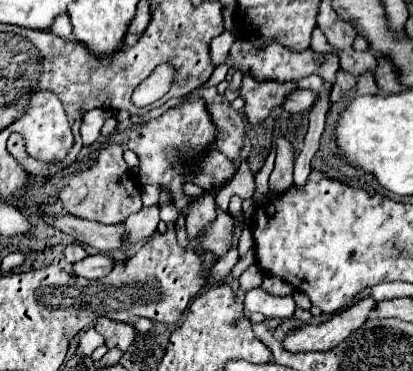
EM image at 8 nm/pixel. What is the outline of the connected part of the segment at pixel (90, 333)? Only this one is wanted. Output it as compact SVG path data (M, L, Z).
M89 327L81 333L79 339L79 351L85 355L91 355L99 345L103 345L103 337L99 337L99 333L95 331L95 327Z

